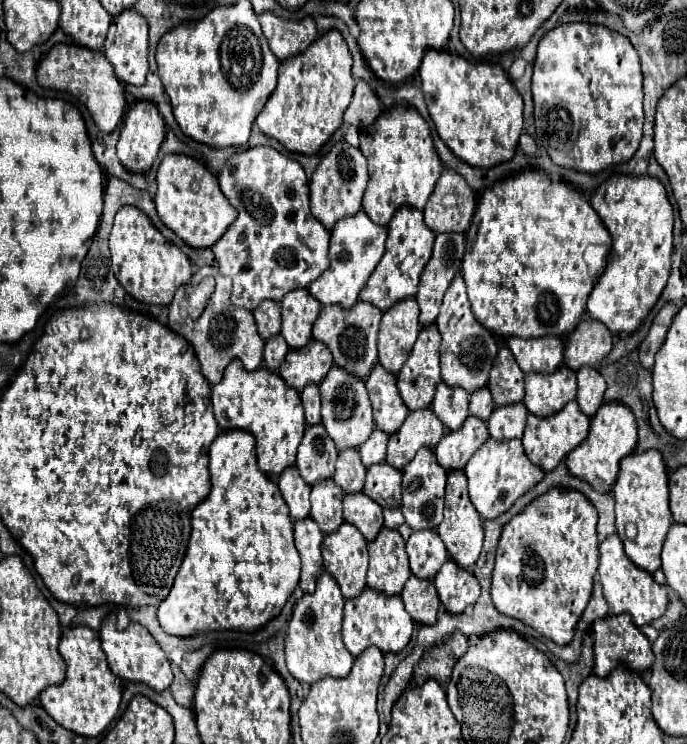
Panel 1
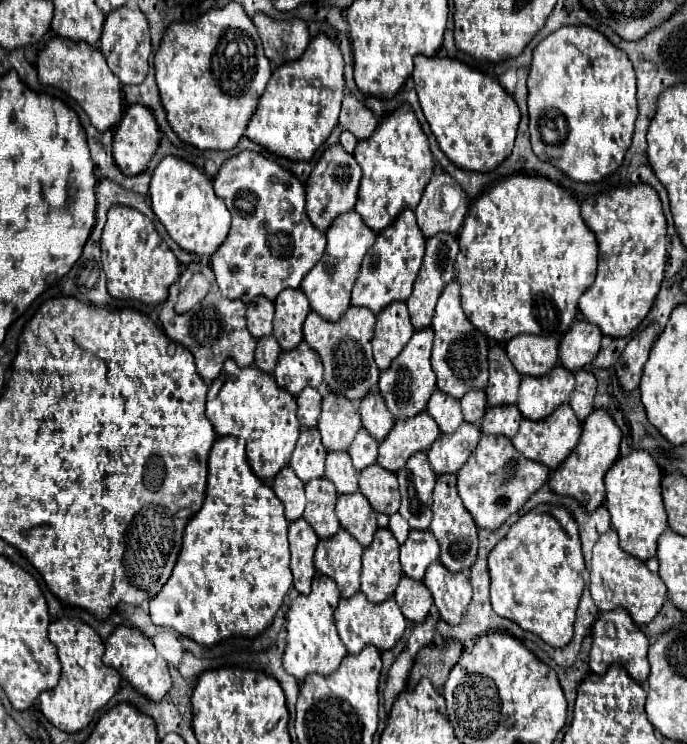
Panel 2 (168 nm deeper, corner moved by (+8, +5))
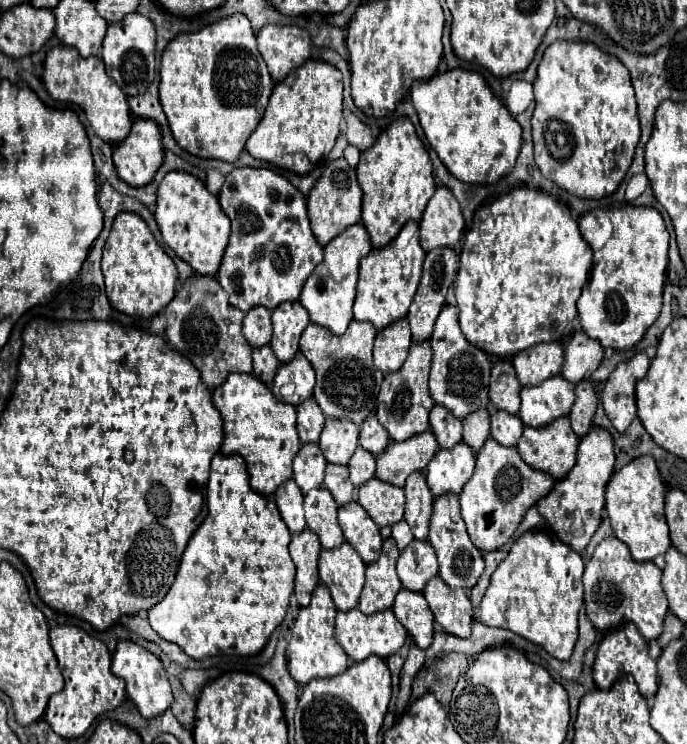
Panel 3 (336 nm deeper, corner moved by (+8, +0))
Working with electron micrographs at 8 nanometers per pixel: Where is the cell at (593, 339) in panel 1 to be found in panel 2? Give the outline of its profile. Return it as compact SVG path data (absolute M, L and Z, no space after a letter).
M586 320L574 322L570 330L564 334L558 348L560 364L570 372L590 366L600 350L600 342L602 342L602 332L594 324Z

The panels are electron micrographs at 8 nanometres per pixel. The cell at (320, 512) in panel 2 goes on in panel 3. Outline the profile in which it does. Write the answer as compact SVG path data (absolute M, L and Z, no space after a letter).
M318 487L306 493L304 497L306 523L312 529L324 549L340 547L344 541L340 523L338 523L338 505L326 487Z

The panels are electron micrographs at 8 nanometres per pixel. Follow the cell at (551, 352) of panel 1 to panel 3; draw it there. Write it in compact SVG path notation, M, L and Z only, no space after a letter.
M540 343L512 357L516 375L522 385L540 385L560 373L564 349L560 343Z

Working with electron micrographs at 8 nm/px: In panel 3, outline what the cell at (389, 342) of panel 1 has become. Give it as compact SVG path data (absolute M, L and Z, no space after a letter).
M402 317L382 331L378 331L374 341L374 365L382 373L398 371L408 355L408 347L412 343L408 319Z

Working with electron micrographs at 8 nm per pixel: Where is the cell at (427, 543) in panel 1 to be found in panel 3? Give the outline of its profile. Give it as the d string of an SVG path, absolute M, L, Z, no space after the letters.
M414 539L398 557L398 577L410 591L422 591L424 585L438 575L436 551L428 541Z

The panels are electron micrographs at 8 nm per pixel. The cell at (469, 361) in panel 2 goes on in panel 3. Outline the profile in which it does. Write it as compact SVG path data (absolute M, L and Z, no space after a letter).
M444 305L436 325L434 333L430 337L432 345L432 371L430 371L430 395L434 403L446 407L456 417L464 419L464 415L488 407L488 383L490 383L490 357L476 345L468 343L466 337L460 331L458 325L458 309L454 305Z

